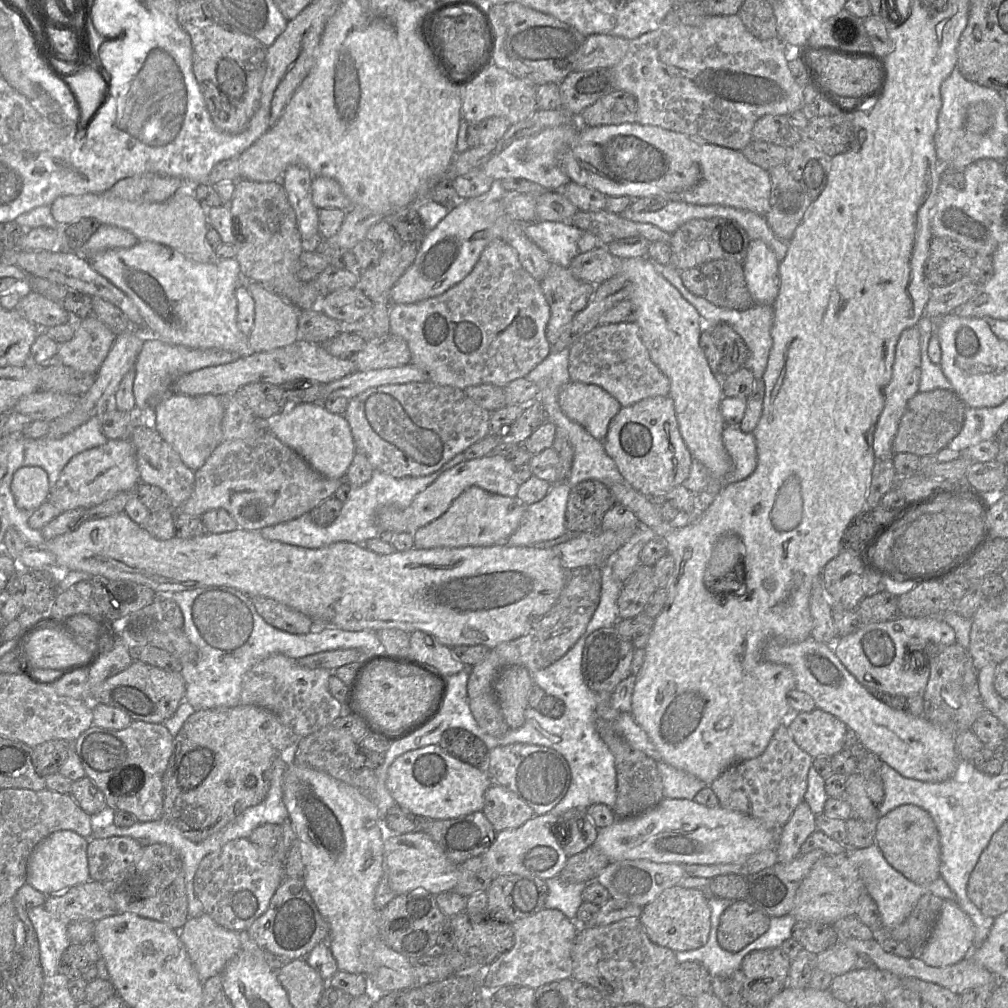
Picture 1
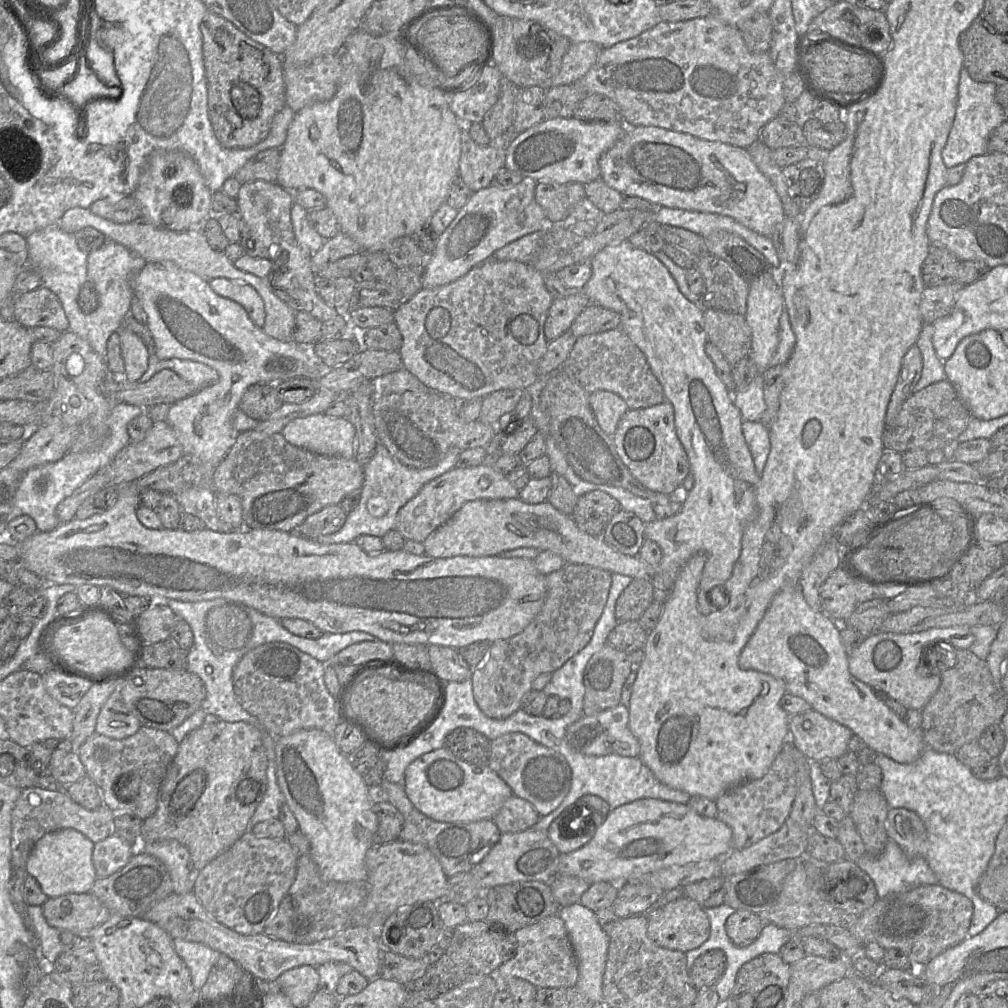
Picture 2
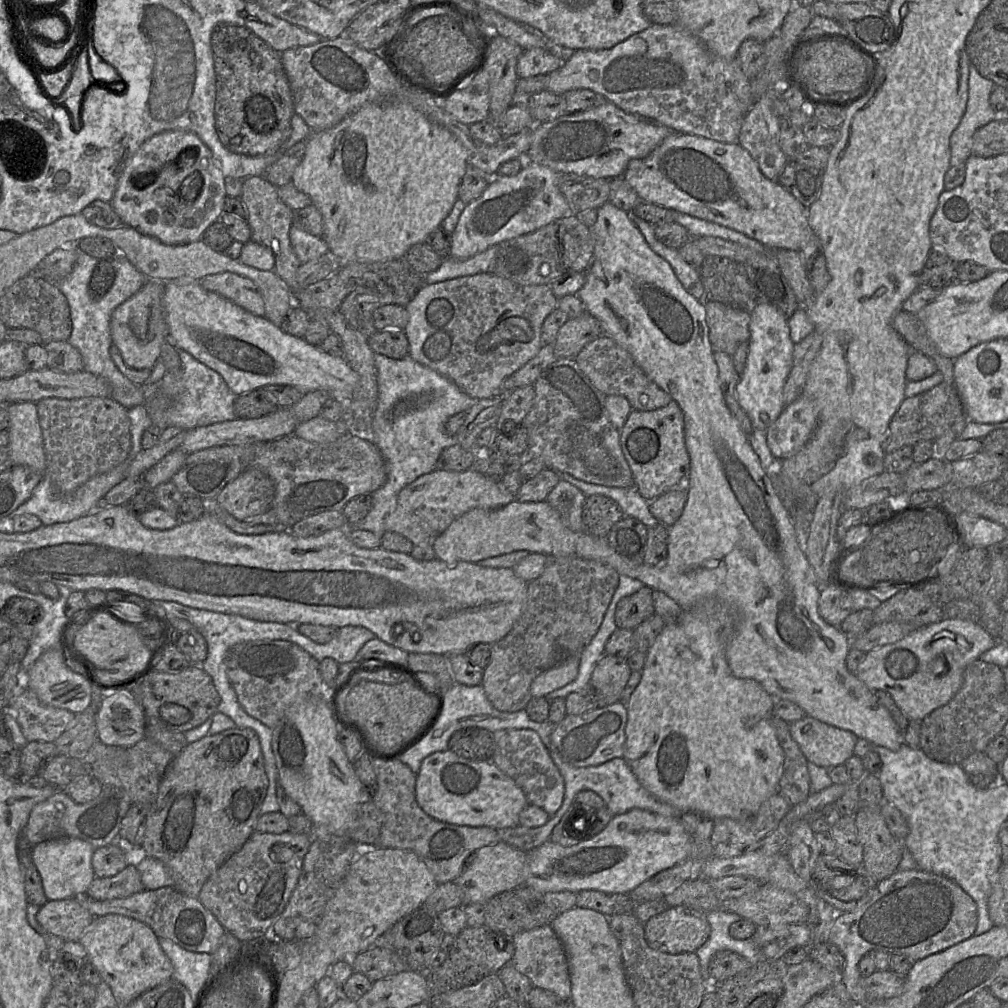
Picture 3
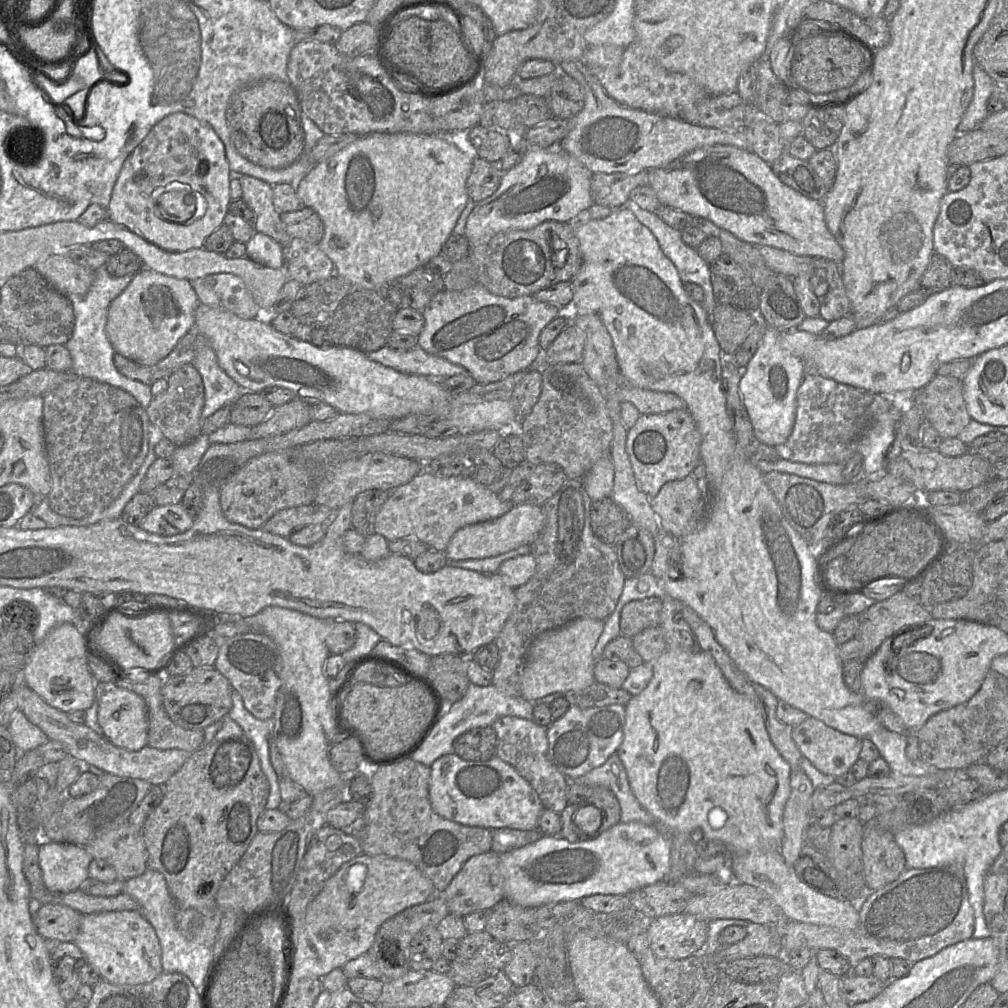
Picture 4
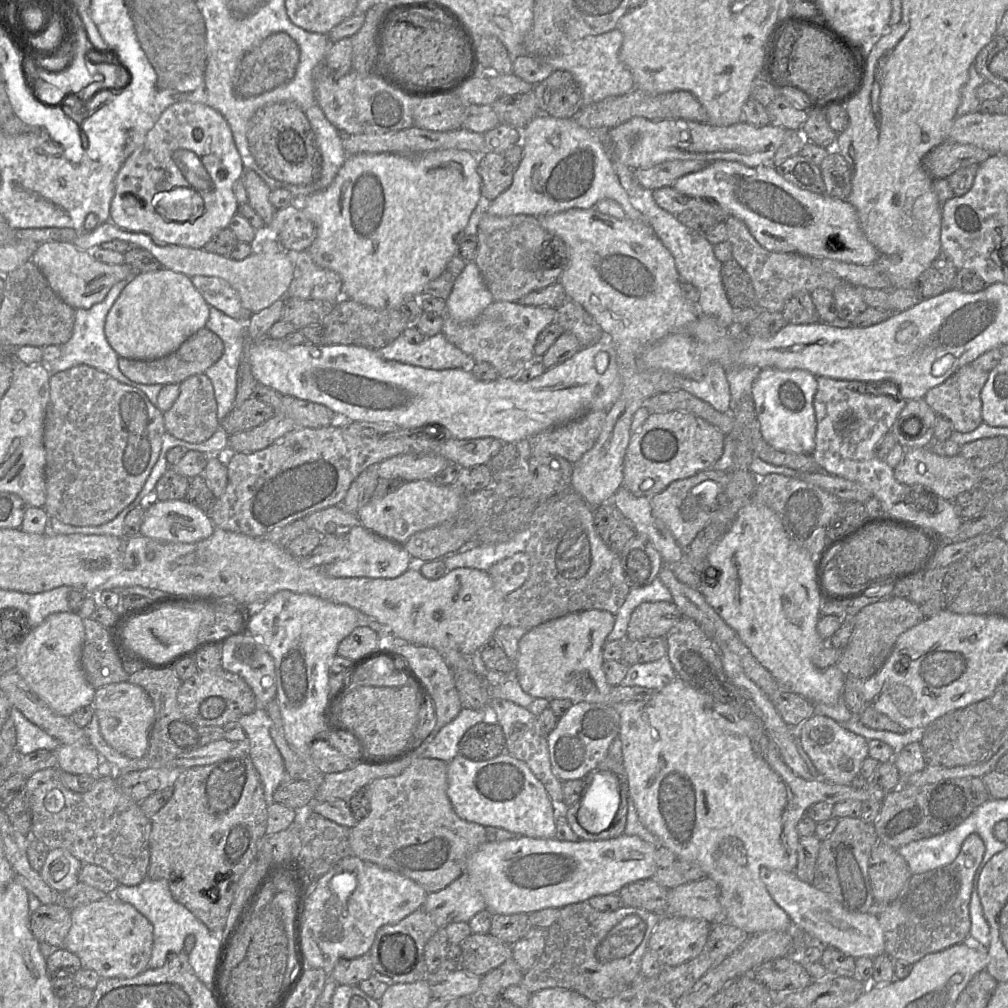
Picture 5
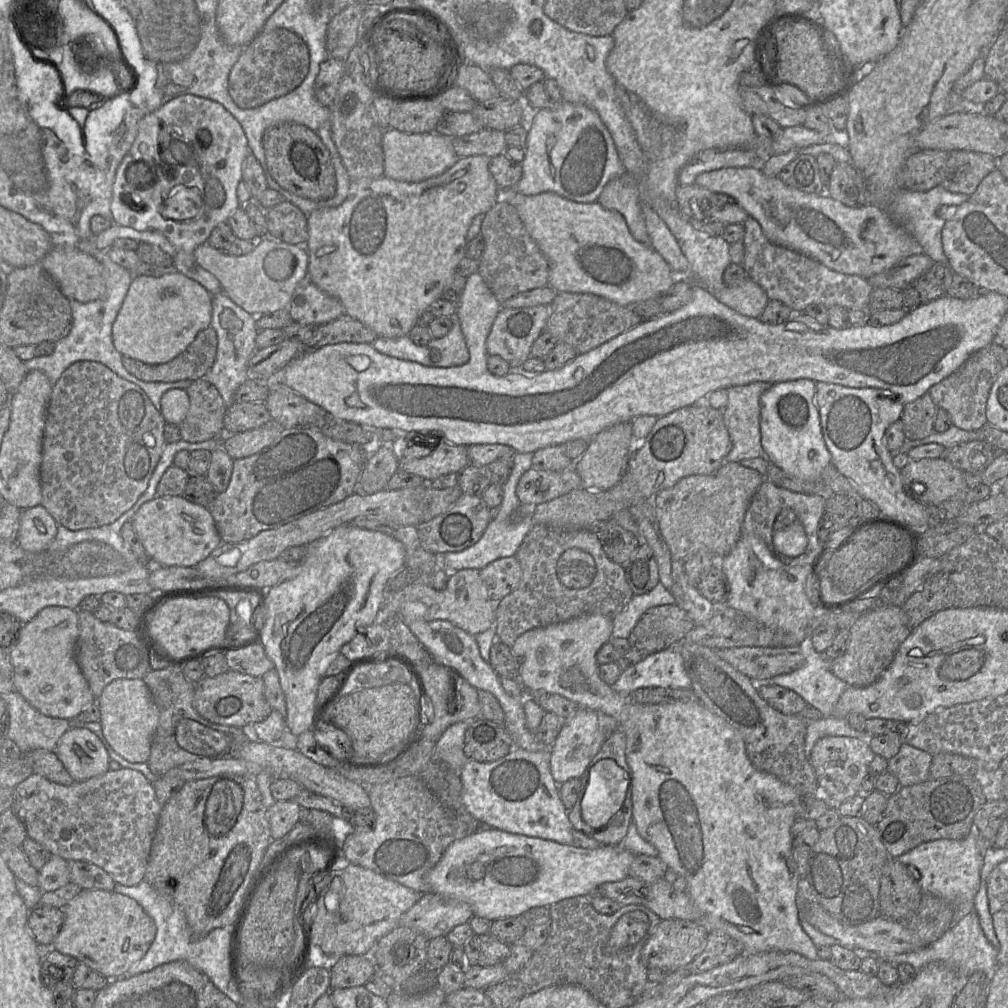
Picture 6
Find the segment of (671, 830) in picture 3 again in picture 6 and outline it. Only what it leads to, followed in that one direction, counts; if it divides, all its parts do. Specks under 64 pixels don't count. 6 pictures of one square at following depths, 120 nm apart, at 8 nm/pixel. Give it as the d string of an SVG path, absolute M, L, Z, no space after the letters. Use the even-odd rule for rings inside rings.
M492 828L476 831L452 842L437 865L427 874L427 883L432 893L448 900L467 903L475 916L494 921L519 917L535 907L550 907L576 896L591 898L592 892L599 885L627 878L635 857L635 854L619 846L601 845L596 849L586 849Z

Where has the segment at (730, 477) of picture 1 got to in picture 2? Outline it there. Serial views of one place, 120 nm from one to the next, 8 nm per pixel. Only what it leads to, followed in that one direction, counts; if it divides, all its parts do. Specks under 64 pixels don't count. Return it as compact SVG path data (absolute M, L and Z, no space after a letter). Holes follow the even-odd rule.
M743 421L742 433L751 452L755 470L761 475L770 452L769 426L760 421Z

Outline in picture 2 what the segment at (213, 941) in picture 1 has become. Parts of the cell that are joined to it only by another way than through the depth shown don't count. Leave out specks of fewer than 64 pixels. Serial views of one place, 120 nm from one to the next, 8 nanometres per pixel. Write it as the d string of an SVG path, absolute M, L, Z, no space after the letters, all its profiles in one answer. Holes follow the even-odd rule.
M174 939L175 951L188 967L194 988L199 991L206 983L209 973L221 953L199 942Z

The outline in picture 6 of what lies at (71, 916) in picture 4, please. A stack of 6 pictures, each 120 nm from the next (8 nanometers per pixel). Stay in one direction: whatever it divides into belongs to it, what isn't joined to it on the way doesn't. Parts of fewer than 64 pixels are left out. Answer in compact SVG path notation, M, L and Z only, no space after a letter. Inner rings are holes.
M44 906L36 907L29 912L28 926L37 944L52 944L59 934L63 922L63 909Z

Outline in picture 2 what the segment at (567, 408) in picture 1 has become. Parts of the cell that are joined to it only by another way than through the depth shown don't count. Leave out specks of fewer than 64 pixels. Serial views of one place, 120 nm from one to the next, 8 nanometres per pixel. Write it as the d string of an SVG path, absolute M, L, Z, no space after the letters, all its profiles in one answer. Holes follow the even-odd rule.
M600 390L590 394L589 403L600 428L613 437L619 422L629 410L626 402L615 393Z

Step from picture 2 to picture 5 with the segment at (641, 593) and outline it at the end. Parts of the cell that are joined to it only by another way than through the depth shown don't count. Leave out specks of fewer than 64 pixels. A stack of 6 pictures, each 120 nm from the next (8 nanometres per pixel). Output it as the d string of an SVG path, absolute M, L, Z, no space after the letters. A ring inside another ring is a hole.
M643 602L631 613L626 639L634 642L644 638L664 638L681 617L673 602Z

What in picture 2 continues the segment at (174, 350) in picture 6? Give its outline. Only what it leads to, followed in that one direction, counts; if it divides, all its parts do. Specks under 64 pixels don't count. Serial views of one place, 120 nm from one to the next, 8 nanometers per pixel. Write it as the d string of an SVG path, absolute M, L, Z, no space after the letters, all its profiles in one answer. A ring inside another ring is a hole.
M121 327L116 331L120 335L122 356L125 365L125 380L137 382L146 372L149 362L149 349L136 333Z

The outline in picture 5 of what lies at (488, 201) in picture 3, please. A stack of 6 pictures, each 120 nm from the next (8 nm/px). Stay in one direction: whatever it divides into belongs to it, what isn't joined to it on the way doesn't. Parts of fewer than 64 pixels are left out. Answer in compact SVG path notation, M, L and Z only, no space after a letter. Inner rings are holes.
M535 116L521 131L522 159L515 168L511 185L487 203L485 214L507 217L528 215L541 218L570 209L590 209L602 199L617 202L626 217L646 223L621 186L613 160L600 135L580 126L573 118Z

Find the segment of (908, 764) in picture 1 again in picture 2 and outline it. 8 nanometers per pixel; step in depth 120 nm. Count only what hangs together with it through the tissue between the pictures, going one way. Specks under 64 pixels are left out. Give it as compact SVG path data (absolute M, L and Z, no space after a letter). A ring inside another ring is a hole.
M786 585L772 599L763 618L740 653L742 670L754 670L782 679L786 693L807 701L815 710L829 719L848 727L868 748L884 754L898 763L911 763L925 748L920 731L912 730L905 720L893 712L869 685L856 679L849 671L847 651L841 641L840 624L823 611L814 611L806 602L799 585Z

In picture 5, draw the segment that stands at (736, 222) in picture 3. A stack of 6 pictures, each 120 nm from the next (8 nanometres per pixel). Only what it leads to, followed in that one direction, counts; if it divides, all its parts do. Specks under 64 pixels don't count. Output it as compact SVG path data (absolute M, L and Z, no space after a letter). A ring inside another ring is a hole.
M716 160L672 185L684 195L715 201L730 216L742 220L766 250L797 253L809 258L872 266L879 253L864 234L853 205L847 200L800 189L780 176L771 164L749 167L737 161Z

